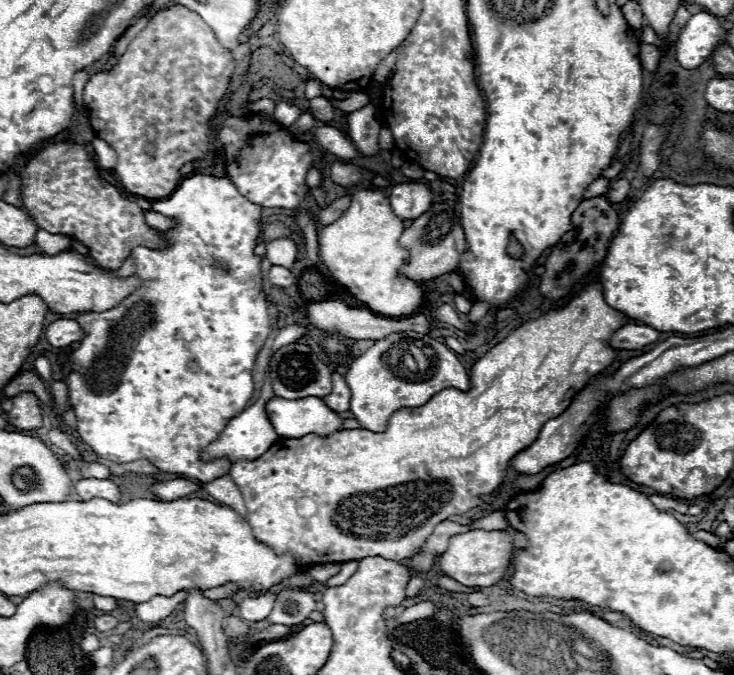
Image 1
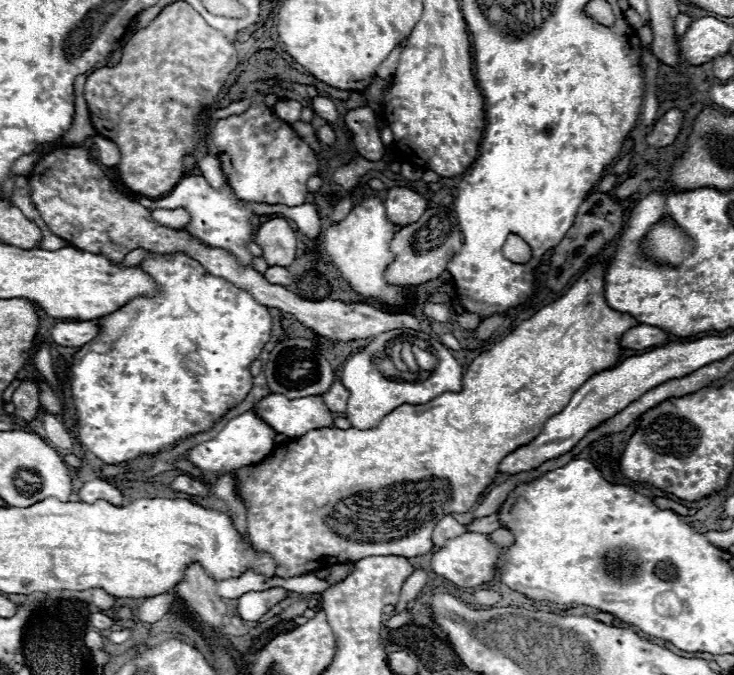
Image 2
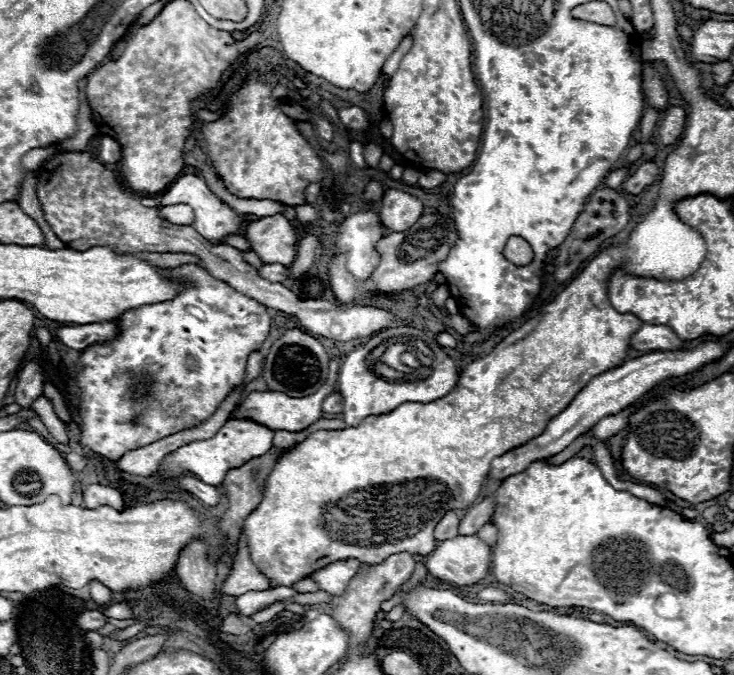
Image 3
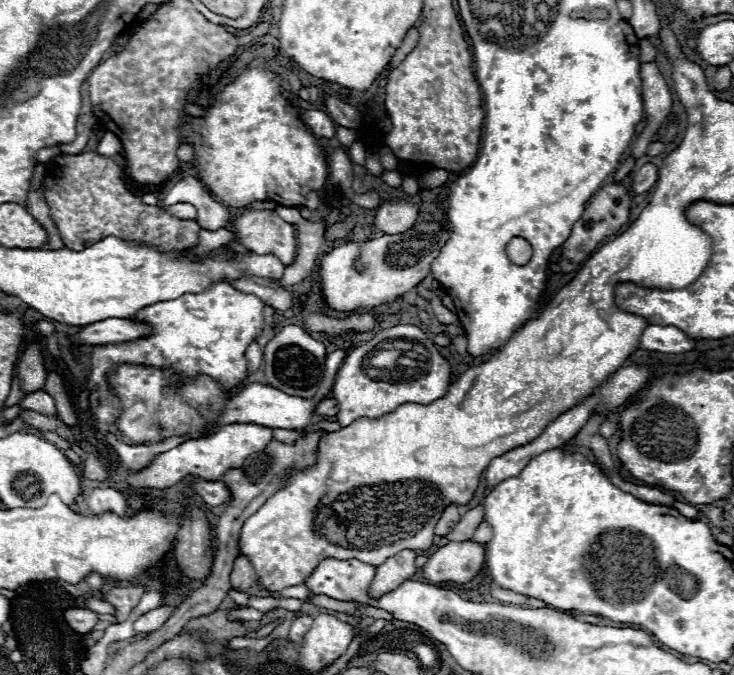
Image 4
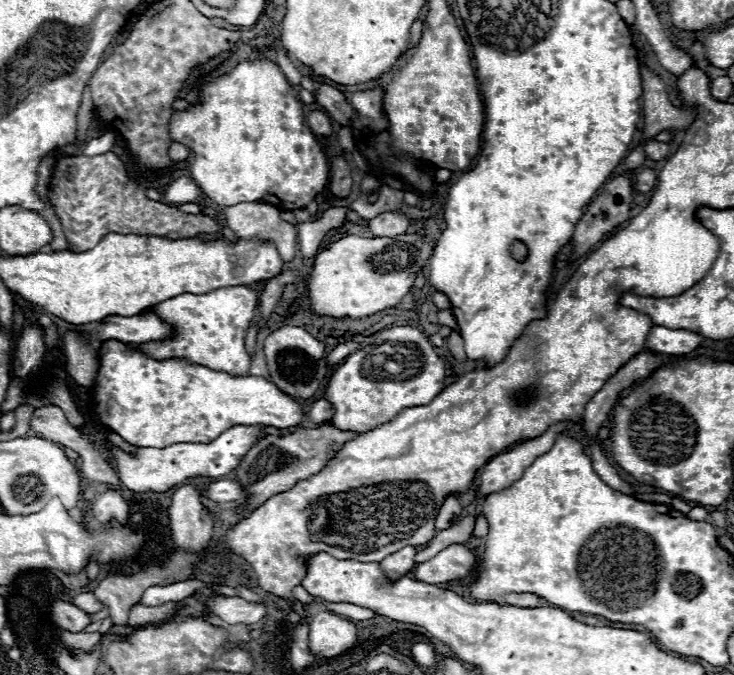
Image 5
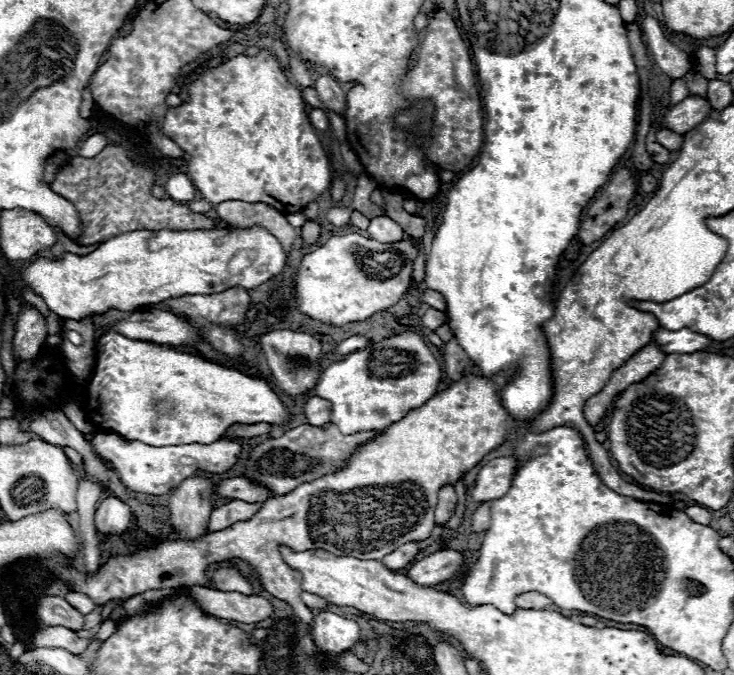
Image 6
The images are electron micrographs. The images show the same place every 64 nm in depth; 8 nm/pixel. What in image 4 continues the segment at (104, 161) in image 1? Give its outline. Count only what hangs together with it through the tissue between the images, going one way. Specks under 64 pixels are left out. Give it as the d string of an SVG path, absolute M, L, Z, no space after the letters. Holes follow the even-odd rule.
M106 132L106 134L100 138L100 142L98 142L98 146L96 146L96 152L102 154L102 156L116 156L116 154L122 152L122 144L120 144L120 140L118 140L116 134Z

